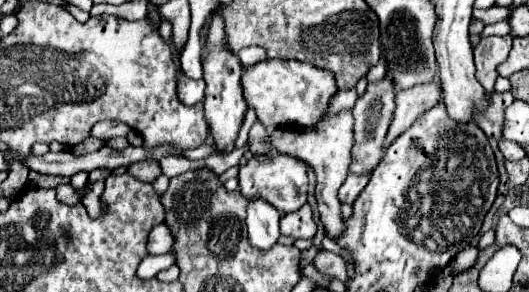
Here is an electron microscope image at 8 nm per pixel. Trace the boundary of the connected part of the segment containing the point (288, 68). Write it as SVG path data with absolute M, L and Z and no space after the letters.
M268 59L244 69L242 87L246 103L256 109L258 121L262 121L268 129L312 127L330 109L330 99L338 91L336 79L330 71L318 69L304 61L282 59Z

